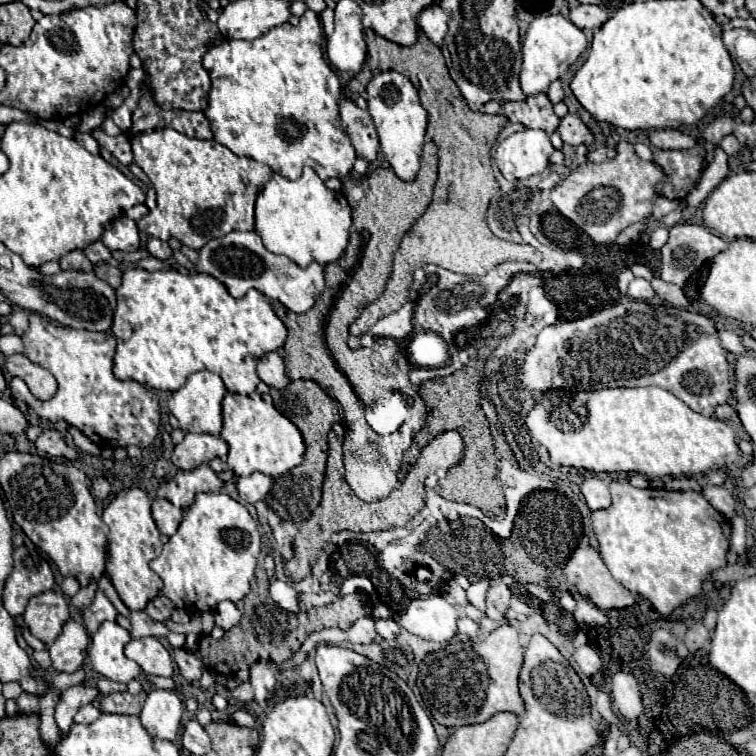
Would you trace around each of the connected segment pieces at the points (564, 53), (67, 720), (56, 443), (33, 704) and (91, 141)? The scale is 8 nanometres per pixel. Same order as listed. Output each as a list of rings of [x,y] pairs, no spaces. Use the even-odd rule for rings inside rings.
[[[555,14],[555,16],[539,16],[531,22],[527,36],[523,40],[521,52],[523,52],[523,68],[521,68],[521,88],[527,96],[533,96],[537,92],[547,92],[549,84],[557,78],[561,78],[571,64],[577,62],[577,58],[587,48],[587,38],[581,28],[577,28],[569,18]]]
[[[83,684],[61,692],[59,704],[55,710],[55,720],[57,720],[57,726],[61,728],[63,736],[69,734],[69,728],[73,724],[73,716],[77,714],[77,710],[81,706],[97,700],[97,696],[99,696],[99,690],[95,686],[83,686]]]
[[[45,430],[37,442],[37,450],[43,454],[49,454],[53,458],[67,458],[67,460],[79,460],[79,450],[71,444],[67,444],[65,434],[57,430]]]
[[[21,692],[21,696],[17,698],[17,706],[25,714],[35,714],[35,712],[39,712],[39,696]]]
[[[76,132],[75,139],[81,146],[92,154],[99,154],[99,144],[89,133]]]

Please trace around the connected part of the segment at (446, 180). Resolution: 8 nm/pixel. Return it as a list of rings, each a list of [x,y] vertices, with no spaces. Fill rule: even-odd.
[[[365,30],[365,40],[367,40],[367,66],[361,68],[361,72],[345,86],[345,94],[347,96],[361,96],[369,84],[371,72],[383,72],[387,70],[395,70],[399,74],[405,74],[413,86],[419,86],[419,96],[421,96],[421,104],[429,114],[429,126],[427,126],[427,134],[431,136],[431,140],[435,142],[435,146],[439,148],[439,180],[435,184],[435,194],[433,194],[433,202],[427,208],[427,212],[413,224],[413,228],[407,232],[407,236],[403,236],[399,250],[395,252],[395,260],[393,260],[393,274],[387,282],[387,288],[383,292],[383,296],[379,296],[375,302],[371,302],[363,314],[355,320],[355,324],[359,326],[359,330],[353,330],[351,338],[349,338],[349,346],[355,350],[361,346],[357,334],[365,334],[379,318],[399,310],[407,298],[409,298],[409,288],[413,282],[413,270],[423,266],[423,264],[441,264],[443,268],[457,272],[457,274],[475,274],[475,276],[483,276],[487,274],[493,266],[507,262],[507,260],[519,260],[519,262],[531,262],[531,264],[539,264],[541,262],[541,252],[529,244],[515,244],[515,242],[507,242],[507,240],[499,240],[497,236],[493,236],[493,232],[489,232],[489,226],[485,222],[485,214],[489,208],[491,198],[499,192],[499,184],[493,176],[493,168],[491,168],[491,160],[489,160],[489,152],[493,142],[499,136],[499,130],[503,130],[503,126],[507,124],[505,116],[491,116],[491,114],[481,114],[481,112],[473,112],[467,104],[465,98],[461,96],[457,84],[451,80],[449,70],[445,66],[443,54],[439,50],[437,44],[433,44],[423,32],[419,32],[417,42],[413,44],[413,66],[411,66],[411,48],[399,48],[397,44],[377,36],[373,30]]]

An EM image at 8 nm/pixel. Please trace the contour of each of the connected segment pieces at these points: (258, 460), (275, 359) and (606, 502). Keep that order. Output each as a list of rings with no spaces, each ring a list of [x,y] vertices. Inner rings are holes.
[[[227,394],[223,398],[221,436],[229,444],[227,464],[237,476],[251,476],[253,472],[259,470],[275,478],[303,462],[305,444],[297,426],[287,416],[283,416],[273,404],[267,404],[257,396],[253,398]]]
[[[269,352],[257,360],[257,374],[267,386],[279,390],[289,384],[289,378],[285,374],[285,360],[279,352]]]
[[[589,478],[581,484],[581,492],[589,504],[591,510],[601,510],[611,506],[611,496],[609,496],[609,486],[601,478]]]

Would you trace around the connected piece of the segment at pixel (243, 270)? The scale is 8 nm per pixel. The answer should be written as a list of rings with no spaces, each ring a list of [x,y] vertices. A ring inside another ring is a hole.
[[[229,232],[225,238],[213,238],[199,250],[199,260],[195,264],[197,272],[205,272],[217,278],[233,298],[241,298],[247,290],[255,288],[271,300],[279,300],[291,312],[307,312],[315,300],[325,290],[323,266],[313,262],[307,268],[299,268],[287,256],[277,256],[269,252],[257,232]]]

